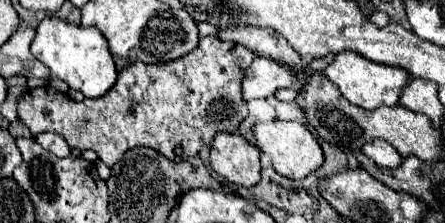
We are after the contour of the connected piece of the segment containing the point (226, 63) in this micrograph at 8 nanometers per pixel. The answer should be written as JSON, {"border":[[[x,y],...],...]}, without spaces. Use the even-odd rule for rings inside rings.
{"border":[[[202,37],[198,49],[178,61],[164,65],[146,65],[142,61],[132,61],[126,69],[118,71],[116,85],[104,97],[84,99],[80,103],[72,101],[68,95],[52,87],[28,89],[22,93],[22,97],[18,97],[18,121],[22,121],[34,137],[42,131],[54,131],[62,135],[70,147],[76,147],[80,151],[96,151],[108,167],[112,167],[128,149],[140,145],[162,153],[170,161],[184,161],[192,155],[198,155],[202,147],[208,147],[216,133],[232,133],[248,115],[248,107],[246,103],[242,103],[240,83],[246,65],[254,61],[254,53],[244,47],[240,49],[236,51],[232,43],[220,41],[216,37]]]}

